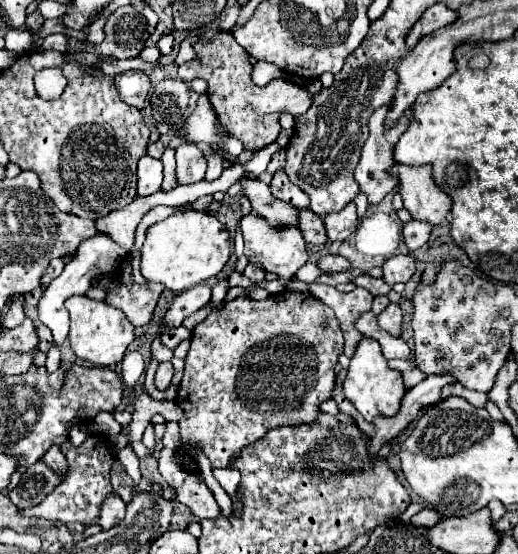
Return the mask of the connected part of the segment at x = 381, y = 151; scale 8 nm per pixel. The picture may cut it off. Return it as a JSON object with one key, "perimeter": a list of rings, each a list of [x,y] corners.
{"perimeter":[[[382,106],[382,108],[378,108],[378,110],[370,116],[370,122],[368,122],[368,126],[370,126],[370,136],[368,136],[368,140],[366,140],[364,146],[362,146],[362,156],[360,156],[360,162],[358,162],[358,166],[356,166],[356,170],[354,170],[354,180],[358,182],[360,192],[368,198],[368,204],[370,204],[370,206],[380,204],[380,202],[384,200],[384,196],[398,184],[398,180],[396,180],[394,176],[390,176],[390,174],[386,172],[386,168],[390,168],[390,166],[394,164],[394,158],[392,158],[394,144],[398,142],[398,138],[402,136],[402,132],[408,128],[408,124],[410,124],[410,120],[412,120],[412,112],[406,112],[406,118],[400,118],[400,122],[398,122],[392,130],[384,130],[382,122],[384,122],[386,112],[388,112],[388,106]]]}

